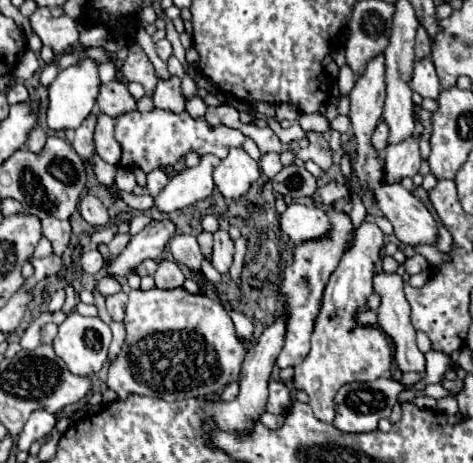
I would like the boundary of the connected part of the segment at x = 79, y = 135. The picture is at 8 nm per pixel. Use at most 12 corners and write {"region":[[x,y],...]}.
{"region":[[97,112],[71,134],[73,148],[87,164],[97,156],[93,128]]}

